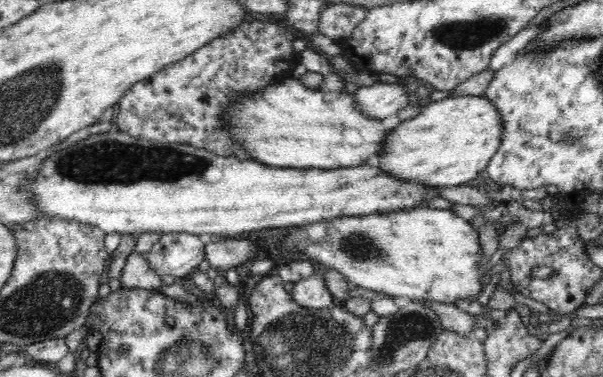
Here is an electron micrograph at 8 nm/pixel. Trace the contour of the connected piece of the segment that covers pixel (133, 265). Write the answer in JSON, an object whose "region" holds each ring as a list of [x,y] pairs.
{"region":[[[137,251],[131,253],[123,266],[120,282],[123,288],[147,289],[160,291],[161,278],[153,271],[144,254]]]}

